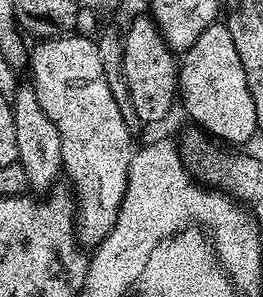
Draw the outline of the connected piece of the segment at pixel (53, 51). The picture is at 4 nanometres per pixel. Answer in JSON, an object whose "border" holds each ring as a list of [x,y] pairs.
{"border":[[[74,32],[38,41],[36,45],[31,50],[31,85],[39,96],[39,104],[43,104],[43,112],[59,128],[61,164],[67,178],[69,174],[68,181],[75,195],[77,240],[86,248],[96,248],[111,228],[115,228],[115,220],[119,220],[119,208],[127,192],[129,165],[135,153],[134,135],[123,120],[123,112],[119,112],[119,104],[115,104],[115,96],[111,96],[107,76],[103,76],[103,60],[99,60],[99,48],[92,37],[84,38],[81,32]]]}

